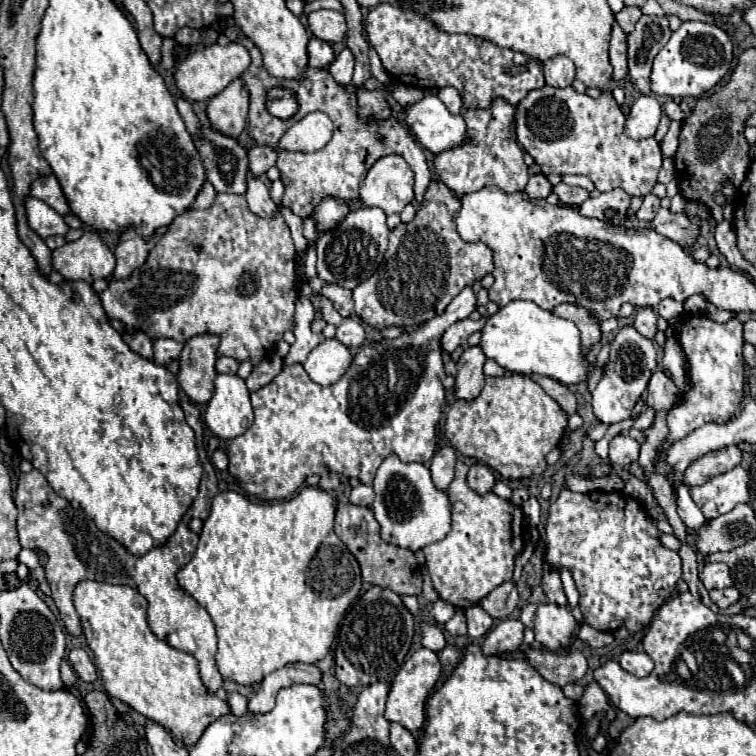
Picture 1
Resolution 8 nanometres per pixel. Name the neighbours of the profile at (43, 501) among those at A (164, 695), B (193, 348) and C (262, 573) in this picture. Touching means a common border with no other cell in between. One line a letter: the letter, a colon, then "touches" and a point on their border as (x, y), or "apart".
A: touches (147, 621)
B: touches (189, 399)
C: touches (202, 608)

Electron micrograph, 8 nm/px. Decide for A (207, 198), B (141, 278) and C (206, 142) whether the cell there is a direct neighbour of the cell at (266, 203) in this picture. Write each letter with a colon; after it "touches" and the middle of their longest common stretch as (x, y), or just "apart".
A: apart
B: touches (253, 212)
C: touches (245, 184)

